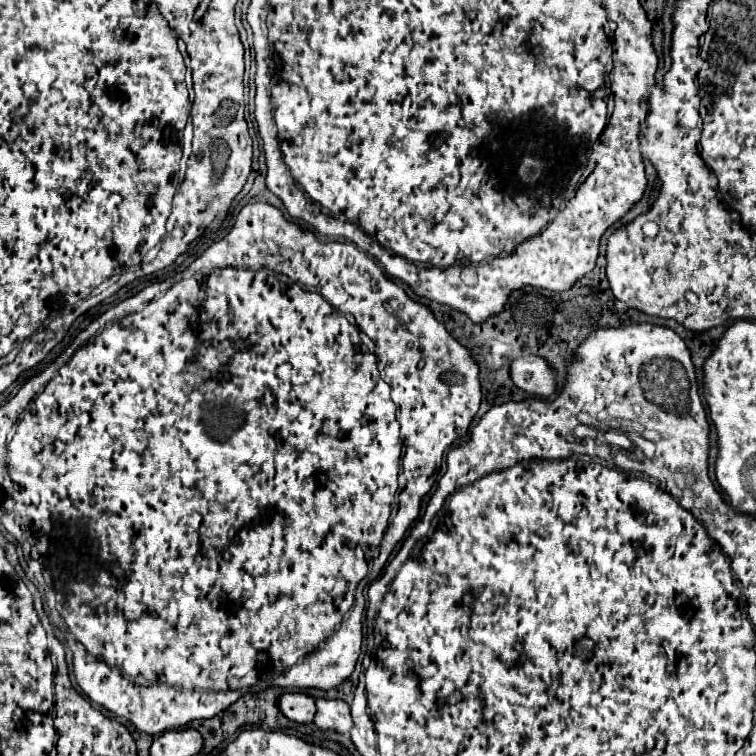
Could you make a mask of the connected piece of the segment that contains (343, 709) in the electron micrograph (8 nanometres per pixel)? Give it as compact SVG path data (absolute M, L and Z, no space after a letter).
M317 699L317 715L315 725L319 729L331 729L337 733L347 733L353 729L353 719L349 705L345 701Z

